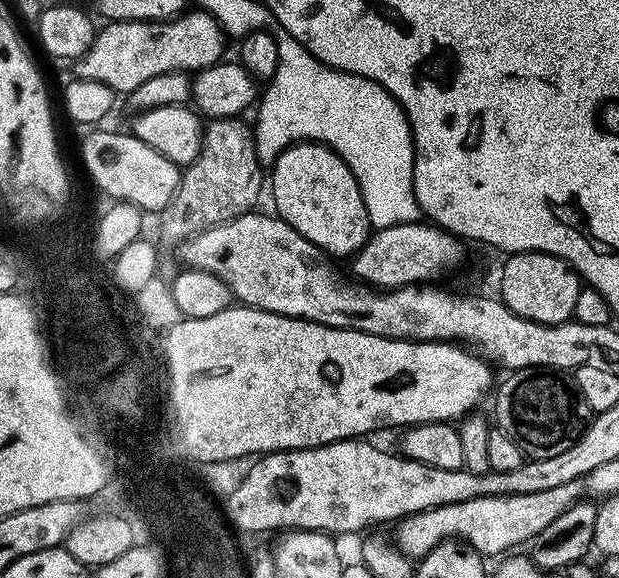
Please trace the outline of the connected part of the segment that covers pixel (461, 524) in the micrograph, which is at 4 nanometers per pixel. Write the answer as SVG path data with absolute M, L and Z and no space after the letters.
M569 486L554 487L550 491L538 491L518 495L509 493L507 497L479 497L466 503L454 503L427 509L403 518L395 526L395 548L412 559L423 559L436 545L445 544L449 539L469 545L485 558L491 559L495 553L507 554L515 545L523 541L531 542L550 523L558 520L569 508Z

